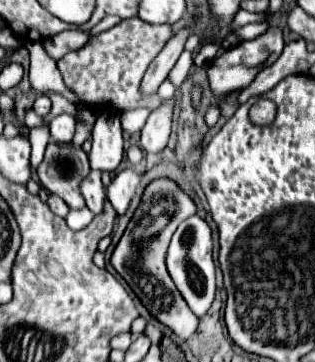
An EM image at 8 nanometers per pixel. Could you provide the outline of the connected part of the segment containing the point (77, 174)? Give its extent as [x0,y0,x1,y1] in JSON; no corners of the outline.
[37,143,89,209]

